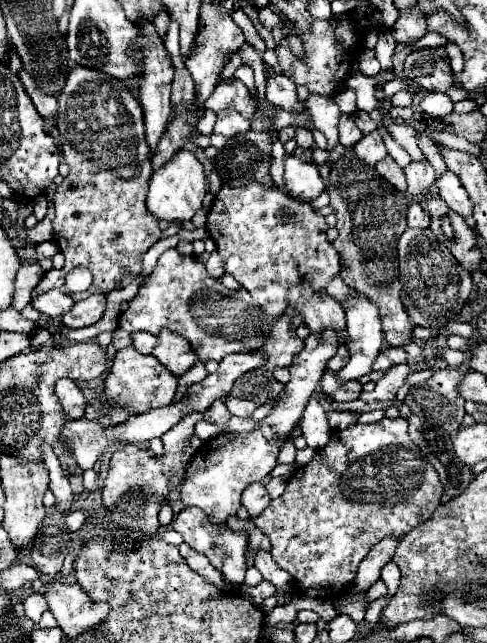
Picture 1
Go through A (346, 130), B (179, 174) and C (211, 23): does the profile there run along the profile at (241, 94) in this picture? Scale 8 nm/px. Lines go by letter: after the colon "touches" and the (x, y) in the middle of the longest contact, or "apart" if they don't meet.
A: apart
B: apart
C: touches (209, 97)

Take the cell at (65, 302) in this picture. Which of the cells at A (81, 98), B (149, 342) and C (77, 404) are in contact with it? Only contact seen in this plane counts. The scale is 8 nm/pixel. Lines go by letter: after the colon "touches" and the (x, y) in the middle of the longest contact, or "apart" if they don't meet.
A: touches (56, 289)
B: apart
C: apart

